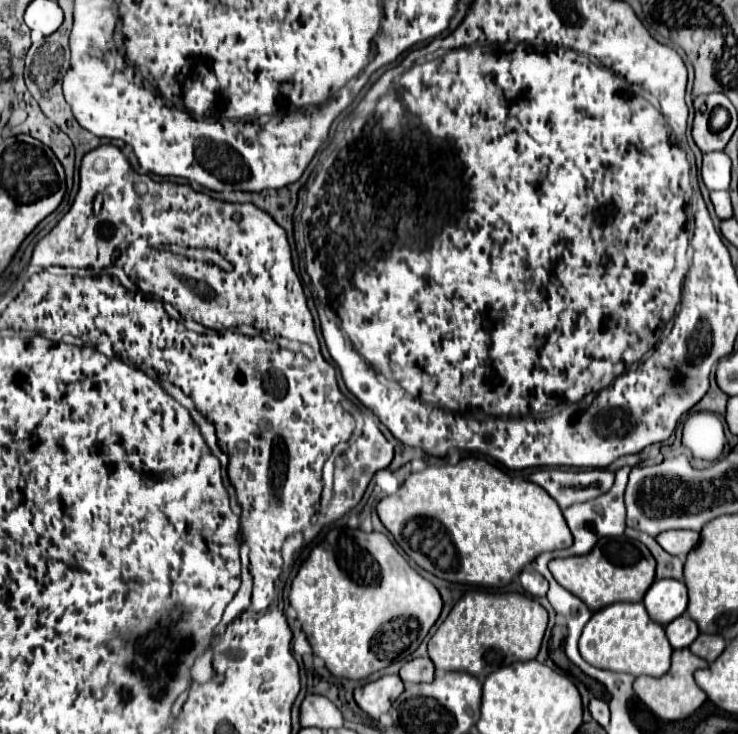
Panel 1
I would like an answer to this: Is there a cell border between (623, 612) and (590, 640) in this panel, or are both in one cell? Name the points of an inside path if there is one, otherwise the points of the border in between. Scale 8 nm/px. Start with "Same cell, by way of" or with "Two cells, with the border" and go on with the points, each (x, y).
Same cell, by way of (608, 616), (598, 628)

